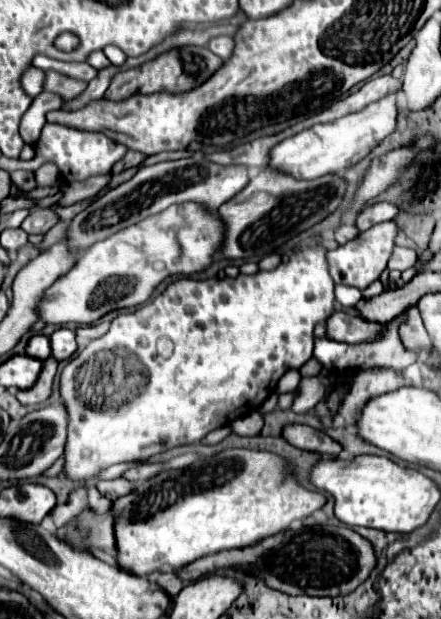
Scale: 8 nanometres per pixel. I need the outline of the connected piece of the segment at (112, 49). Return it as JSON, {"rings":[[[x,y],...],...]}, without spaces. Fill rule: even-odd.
{"rings":[[[107,45],[105,49],[103,49],[103,53],[107,55],[107,59],[113,63],[113,65],[123,65],[125,63],[125,59],[127,59],[127,55],[119,49],[119,47],[115,47],[115,45]]]}

